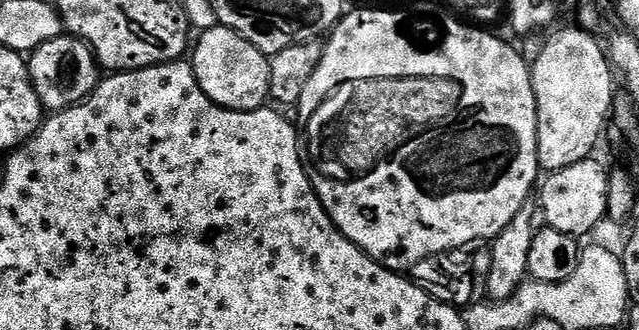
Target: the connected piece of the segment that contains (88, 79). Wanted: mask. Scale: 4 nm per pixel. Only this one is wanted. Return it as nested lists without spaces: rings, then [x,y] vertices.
[[[62,36],[47,40],[38,50],[28,55],[29,75],[42,107],[46,111],[66,110],[89,97],[101,81],[103,74],[97,64],[93,49],[82,38]]]

